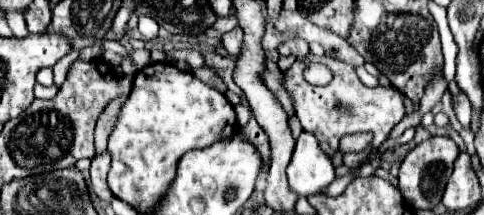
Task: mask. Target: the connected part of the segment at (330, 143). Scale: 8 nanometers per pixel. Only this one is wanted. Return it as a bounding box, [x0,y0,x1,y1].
[283,52,403,168]

